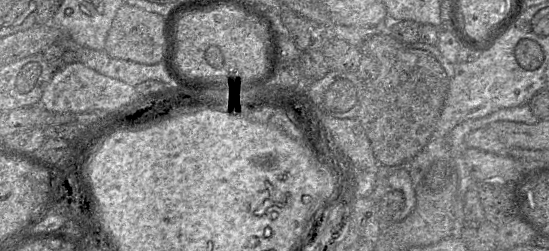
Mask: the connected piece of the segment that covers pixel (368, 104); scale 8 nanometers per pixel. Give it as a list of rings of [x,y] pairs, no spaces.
[[[381,32],[375,35],[368,37],[363,43],[358,46],[363,53],[363,55],[370,55],[375,58],[378,65],[378,75],[372,82],[365,82],[364,97],[361,102],[360,114],[358,118],[340,118],[340,119],[358,119],[361,123],[370,143],[372,150],[374,152],[375,158],[378,164],[384,164],[390,167],[402,167],[407,165],[427,144],[433,131],[436,127],[436,124],[440,118],[447,91],[449,86],[449,77],[447,76],[441,63],[432,55],[430,52],[421,49],[413,49],[408,47],[407,44],[404,44],[394,38],[389,32]]]

